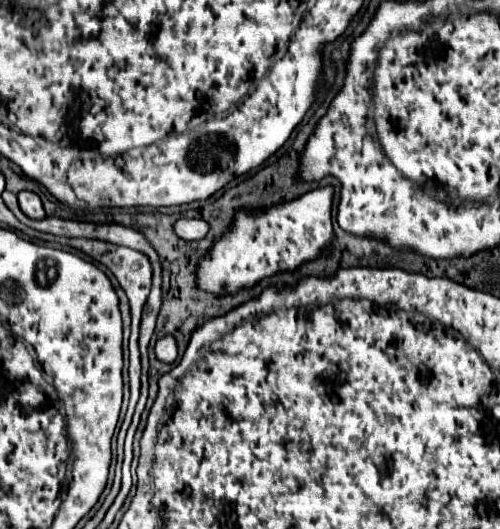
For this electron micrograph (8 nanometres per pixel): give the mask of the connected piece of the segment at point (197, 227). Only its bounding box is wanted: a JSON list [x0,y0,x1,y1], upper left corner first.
[175,220,207,240]

